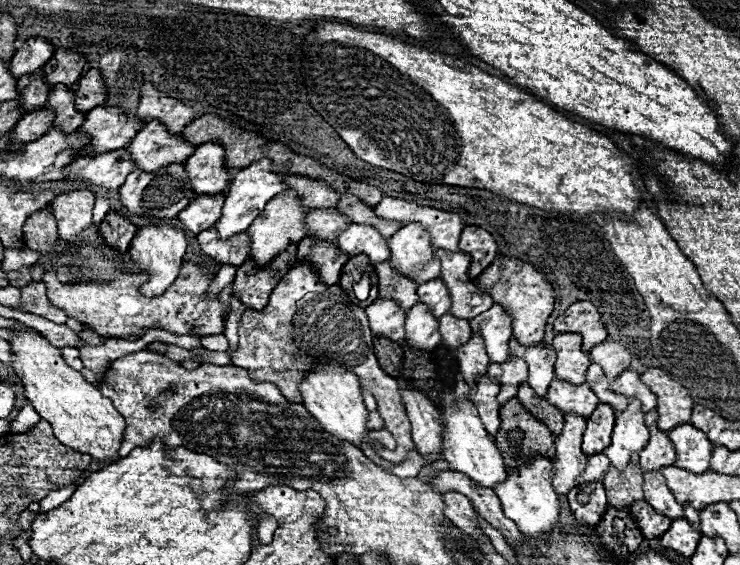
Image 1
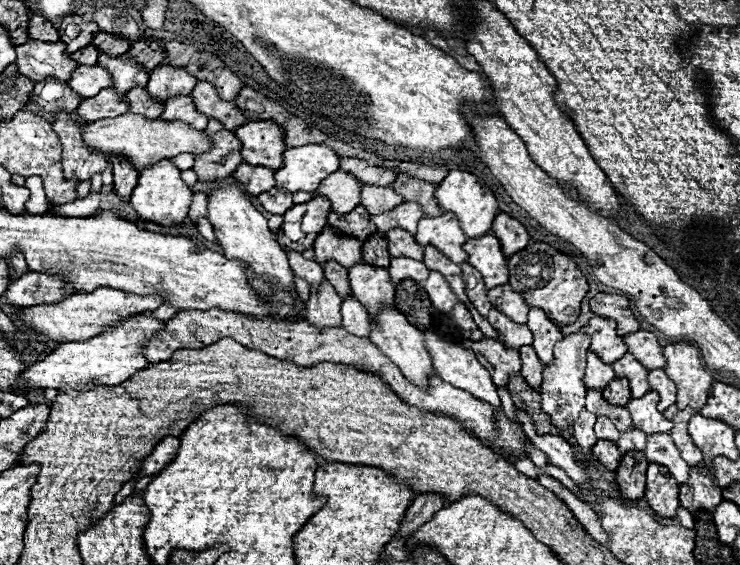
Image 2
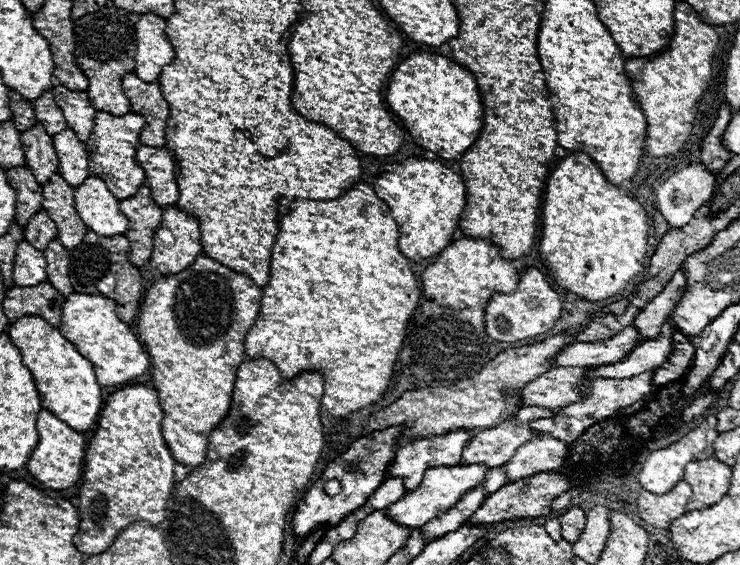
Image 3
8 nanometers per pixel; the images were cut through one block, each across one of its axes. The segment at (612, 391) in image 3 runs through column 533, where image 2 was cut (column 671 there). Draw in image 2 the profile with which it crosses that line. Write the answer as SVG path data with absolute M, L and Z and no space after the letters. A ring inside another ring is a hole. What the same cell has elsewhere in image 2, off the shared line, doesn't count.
M648 392L648 396L628 402L626 408L630 410L634 428L640 428L646 434L664 434L672 430L672 422L666 420L664 414L656 410L656 404L658 404L656 392Z

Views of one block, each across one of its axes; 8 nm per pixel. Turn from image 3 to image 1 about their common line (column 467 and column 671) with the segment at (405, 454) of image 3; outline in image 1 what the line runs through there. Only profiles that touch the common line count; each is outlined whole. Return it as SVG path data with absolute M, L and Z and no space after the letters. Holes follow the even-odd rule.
M690 424L672 428L668 432L668 438L676 450L676 466L684 468L694 474L702 474L710 468L710 454L714 450L714 444L700 432L698 428L692 428Z

